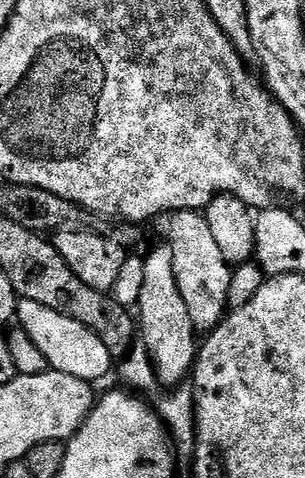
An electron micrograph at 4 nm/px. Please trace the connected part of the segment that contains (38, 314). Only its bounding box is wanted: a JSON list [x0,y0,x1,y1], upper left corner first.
[16,300,114,382]

